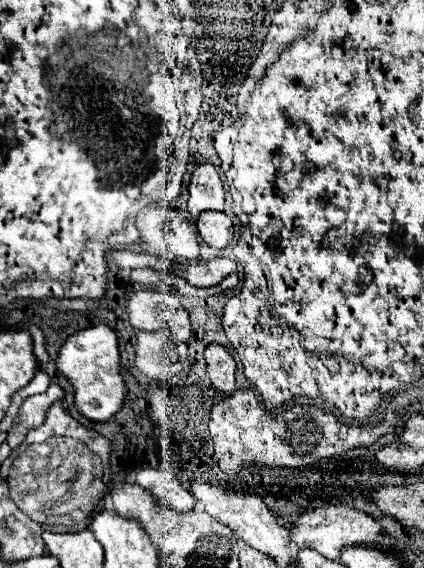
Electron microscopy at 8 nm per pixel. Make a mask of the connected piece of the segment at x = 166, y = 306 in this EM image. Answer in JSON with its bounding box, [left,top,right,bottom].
[125,290,191,340]

